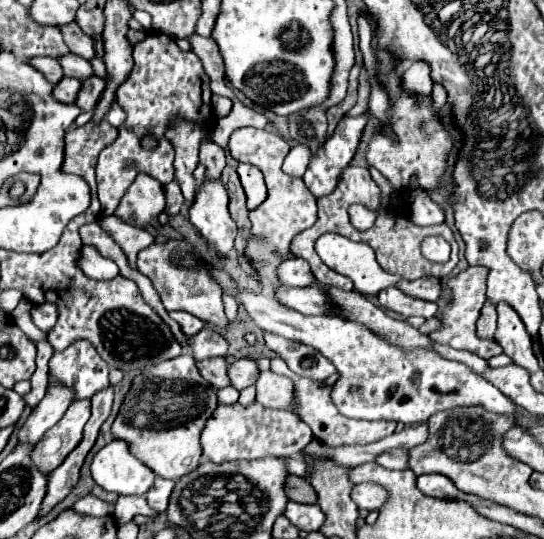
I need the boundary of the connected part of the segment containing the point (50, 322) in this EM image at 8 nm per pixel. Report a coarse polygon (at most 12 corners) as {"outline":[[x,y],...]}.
{"outline":[[54,302],[34,306],[32,320],[40,330],[52,330],[58,322]]}

